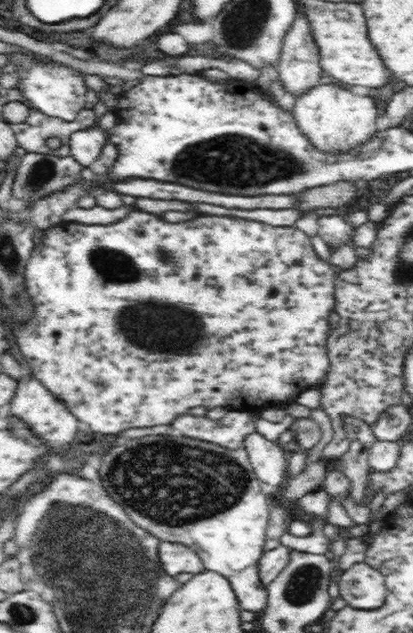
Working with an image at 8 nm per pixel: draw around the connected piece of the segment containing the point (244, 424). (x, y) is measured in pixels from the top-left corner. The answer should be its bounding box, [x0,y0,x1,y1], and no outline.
[171,410,255,450]

